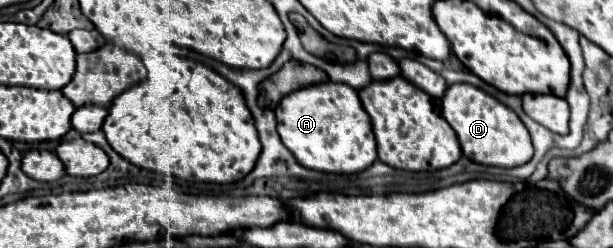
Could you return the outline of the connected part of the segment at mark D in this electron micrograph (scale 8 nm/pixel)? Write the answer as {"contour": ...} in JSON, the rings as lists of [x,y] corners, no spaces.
{"contour":[[[450,85],[442,97],[442,115],[454,129],[462,153],[476,163],[492,167],[520,167],[532,159],[534,149],[530,133],[520,117],[510,107],[474,85]]]}

